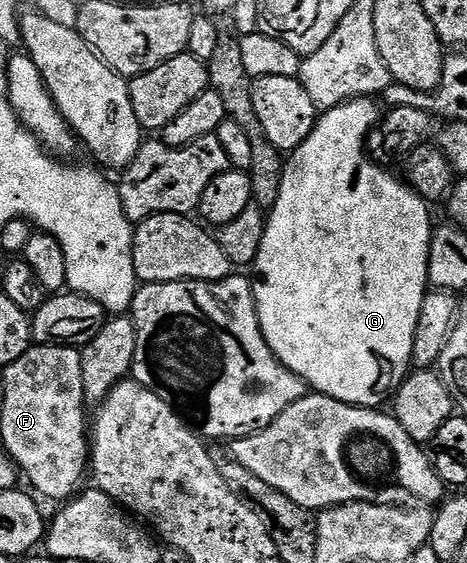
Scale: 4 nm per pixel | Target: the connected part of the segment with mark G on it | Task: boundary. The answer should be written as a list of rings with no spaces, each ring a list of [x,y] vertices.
[[[372,97],[351,99],[348,103],[323,112],[317,118],[310,137],[306,137],[306,141],[302,141],[302,145],[298,145],[298,149],[287,156],[282,189],[278,193],[278,201],[270,208],[270,214],[264,224],[262,249],[258,249],[258,257],[254,264],[256,275],[254,274],[252,279],[258,321],[266,337],[266,345],[270,345],[274,357],[278,357],[278,361],[286,365],[286,369],[290,369],[290,373],[299,377],[315,394],[334,397],[338,401],[355,407],[373,409],[383,408],[389,402],[390,396],[404,382],[412,367],[414,333],[418,325],[418,317],[422,313],[422,301],[426,288],[429,286],[428,258],[434,230],[432,215],[428,212],[429,204],[425,199],[413,191],[403,178],[395,179],[390,172],[384,171],[388,169],[368,158],[366,150],[368,132],[380,122],[381,118],[381,108],[377,100]]]

